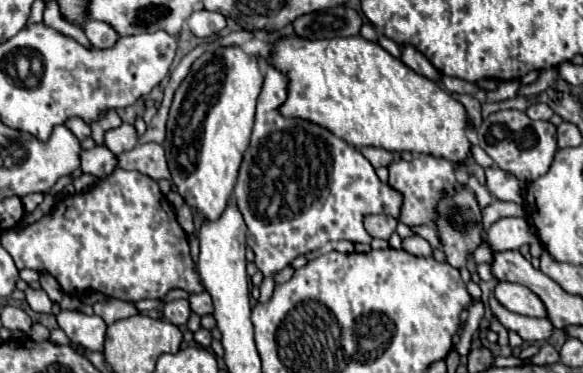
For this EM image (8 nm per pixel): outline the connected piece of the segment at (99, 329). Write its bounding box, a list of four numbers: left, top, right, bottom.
[57,311,107,351]

